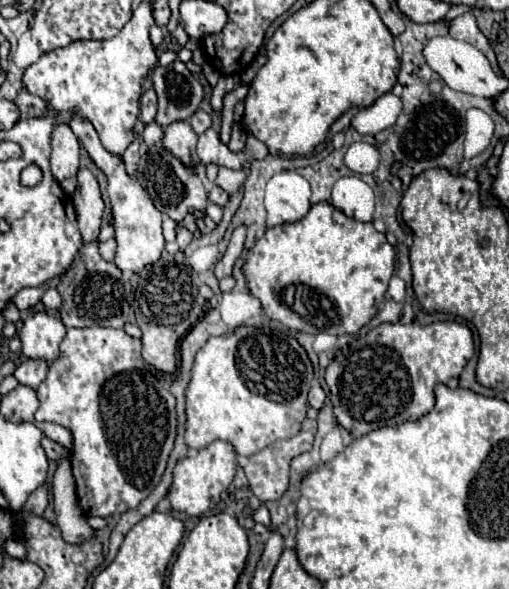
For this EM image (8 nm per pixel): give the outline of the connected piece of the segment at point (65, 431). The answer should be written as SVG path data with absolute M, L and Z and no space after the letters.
M37 422L37 424L39 424L39 430L47 438L51 438L53 442L57 442L57 444L61 444L65 448L71 448L73 446L73 436L71 436L69 428L59 426L59 424L49 424L49 422Z

